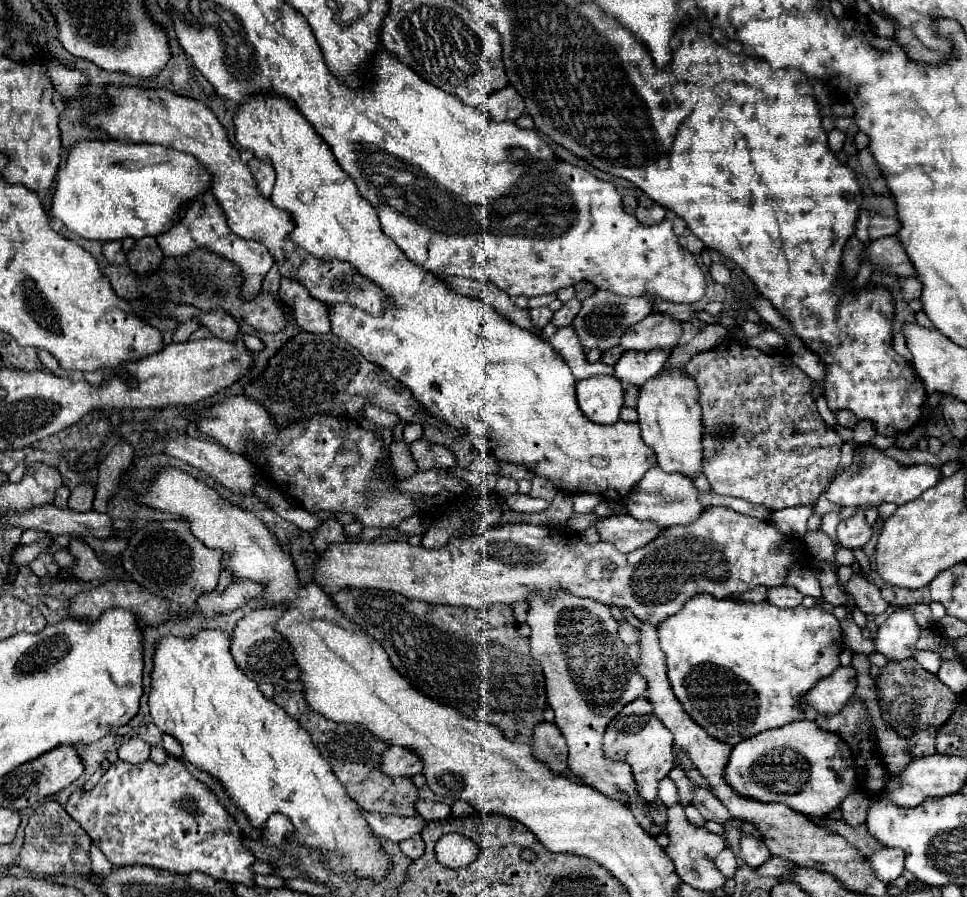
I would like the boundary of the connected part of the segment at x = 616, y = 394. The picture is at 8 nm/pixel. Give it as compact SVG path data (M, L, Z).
M592 376L576 382L582 412L596 424L614 424L624 406L624 390L614 376Z

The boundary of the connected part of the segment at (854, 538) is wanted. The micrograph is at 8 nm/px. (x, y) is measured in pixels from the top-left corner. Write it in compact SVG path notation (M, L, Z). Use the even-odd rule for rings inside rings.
M856 510L856 514L848 520L842 520L838 524L838 544L844 546L844 548L850 548L850 550L856 550L856 548L864 548L872 536L872 528L866 524L866 518L864 518L864 512L862 510Z

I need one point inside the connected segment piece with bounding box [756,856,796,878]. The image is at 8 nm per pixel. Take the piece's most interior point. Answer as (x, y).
(775, 867)

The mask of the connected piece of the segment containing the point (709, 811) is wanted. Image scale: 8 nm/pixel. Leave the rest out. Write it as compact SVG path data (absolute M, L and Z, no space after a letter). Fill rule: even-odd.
M696 786L696 792L694 792L694 806L700 810L700 814L706 818L706 820L712 820L712 822L718 822L718 824L728 824L732 822L732 814L724 808L724 804L708 790L702 790Z

